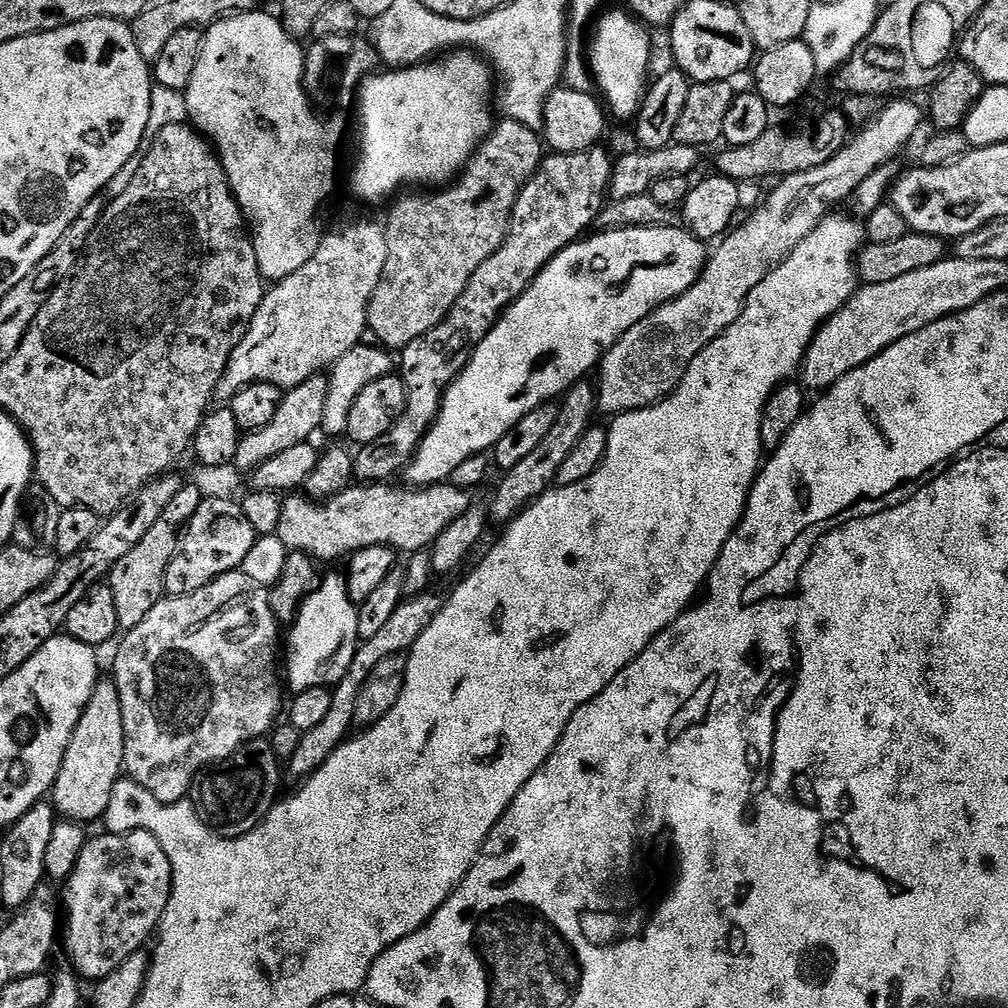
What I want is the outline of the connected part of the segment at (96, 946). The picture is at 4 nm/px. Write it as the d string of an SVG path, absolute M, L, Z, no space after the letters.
M116 830L113 831L111 834L104 834L104 835L108 836L93 835L91 839L89 839L88 843L84 845L82 854L78 858L78 866L74 866L74 875L72 875L72 877L63 885L64 892L62 888L62 908L63 911L64 908L66 911L68 911L68 929L66 929L65 932L63 929L62 944L65 944L65 946L68 947L68 956L70 959L72 959L72 964L73 964L73 965L71 964L71 967L75 969L75 971L79 973L79 975L83 977L85 981L87 981L86 979L88 979L92 980L91 982L99 982L99 980L102 979L102 977L109 976L111 972L113 972L114 970L118 970L118 966L122 966L122 962L126 962L126 958L130 958L131 956L134 955L134 953L141 951L141 949L145 947L144 943L146 943L147 940L149 943L149 941L153 939L154 933L160 927L160 919L162 918L162 914L166 910L166 906L170 902L170 894L172 893L172 867L170 866L170 858L166 858L166 850L162 850L162 842L158 842L158 838L154 834L150 834L146 830Z

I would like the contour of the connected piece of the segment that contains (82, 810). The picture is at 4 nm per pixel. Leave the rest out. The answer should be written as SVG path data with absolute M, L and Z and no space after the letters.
M97 679L94 694L90 694L90 702L86 710L82 710L82 718L70 738L70 746L66 746L58 778L52 783L50 793L51 803L63 819L85 826L103 817L106 806L110 806L110 794L114 794L114 786L124 772L122 698L115 679L104 679Z

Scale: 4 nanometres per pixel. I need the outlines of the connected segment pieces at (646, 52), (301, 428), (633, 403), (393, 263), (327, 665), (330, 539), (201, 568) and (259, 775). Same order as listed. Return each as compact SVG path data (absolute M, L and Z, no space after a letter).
M627 11L606 12L595 21L596 33L593 36L591 33L586 60L607 111L611 115L613 112L616 116L632 118L640 111L645 91L650 84L648 67L652 64L652 40L648 37L649 29Z
M327 375L311 376L306 382L285 391L278 410L274 410L274 418L262 430L243 433L238 442L238 454L234 468L244 474L250 474L262 462L274 458L274 454L282 454L282 450L290 450L290 446L309 443L315 432L321 431L322 410L326 407L326 390L328 389Z
M892 98L887 101L884 109L877 111L872 119L863 127L862 132L853 135L844 149L830 162L822 166L814 166L814 170L802 170L793 176L785 176L779 181L780 185L769 194L764 200L764 205L753 214L749 220L741 219L715 245L716 249L711 249L710 255L704 261L704 271L678 298L666 302L660 308L655 308L642 322L630 326L618 342L607 354L604 355L602 363L599 365L600 380L595 381L596 403L599 411L619 414L622 412L635 412L638 408L648 408L652 404L659 404L666 396L671 396L672 391L680 385L690 362L694 362L701 350L714 338L718 338L726 329L733 324L742 314L744 303L750 298L754 286L766 278L786 257L796 249L798 242L806 238L813 230L824 221L824 217L833 211L835 204L840 204L849 199L858 190L858 186L874 170L878 170L884 163L893 161L908 143L916 136L916 131L920 128L920 123L925 123L926 116L915 104L912 98Z
M507 118L501 121L476 149L472 161L455 182L439 190L416 190L413 196L401 195L391 205L392 213L384 230L388 251L386 270L382 270L382 278L368 303L368 328L385 349L403 350L414 338L422 338L422 334L438 327L466 290L466 282L470 282L474 270L502 246L512 224L514 202L539 170L546 148L535 127Z
M325 575L316 589L305 598L296 620L286 632L286 684L289 689L292 687L293 693L334 686L344 677L346 670L350 670L350 662L354 662L354 654L361 643L358 634L359 617L357 605L348 596L347 579L343 575Z
M372 482L367 486L349 486L343 488L337 496L319 502L303 495L292 494L284 500L282 518L278 521L276 535L288 547L289 552L304 552L312 560L336 560L347 558L353 552L362 550L366 546L386 546L395 548L397 553L411 554L431 549L432 544L466 510L472 507L474 500L470 498L469 489L459 488L451 482L442 484L426 484L423 486L403 486L404 488L391 488L388 482Z
M220 496L201 499L198 510L194 510L183 529L180 549L174 554L170 566L166 566L165 593L168 596L194 594L194 590L210 586L210 582L219 576L243 569L246 554L250 554L250 546L254 546L256 538L254 526L250 526L237 501L235 504Z
M264 738L251 741L230 754L230 758L210 764L196 775L190 793L194 810L211 832L228 840L250 834L278 802L280 772L282 776L282 762L274 754L271 743Z

